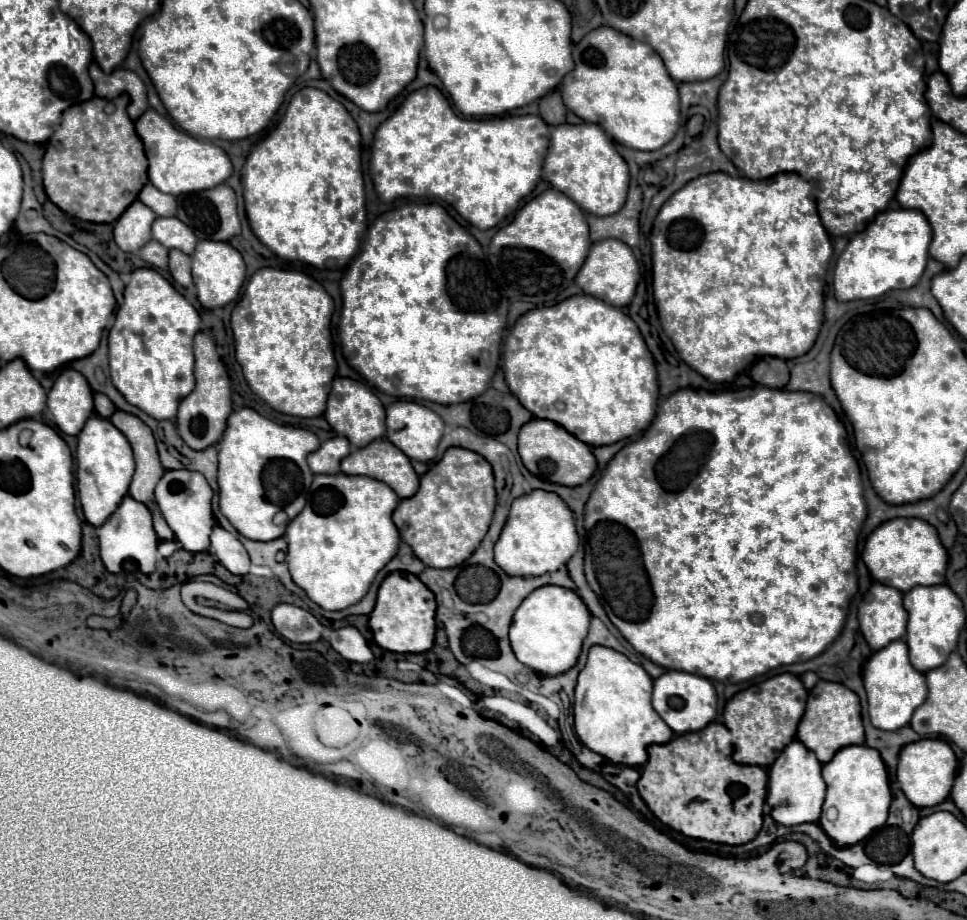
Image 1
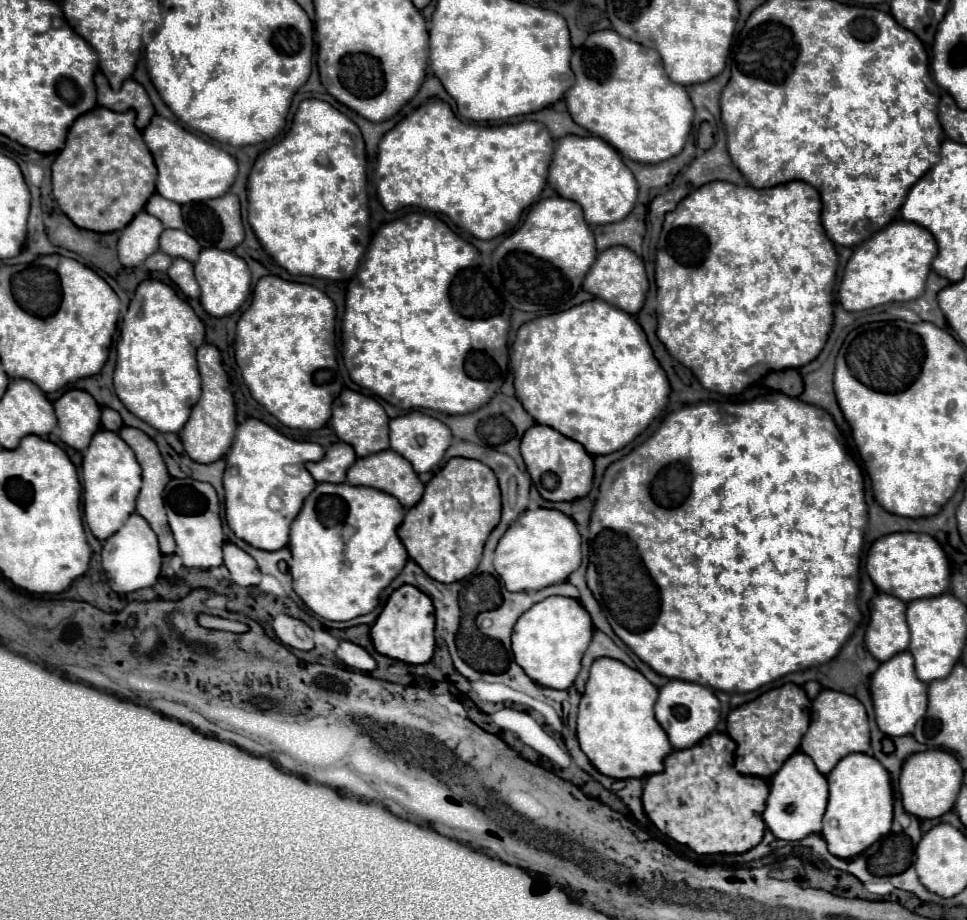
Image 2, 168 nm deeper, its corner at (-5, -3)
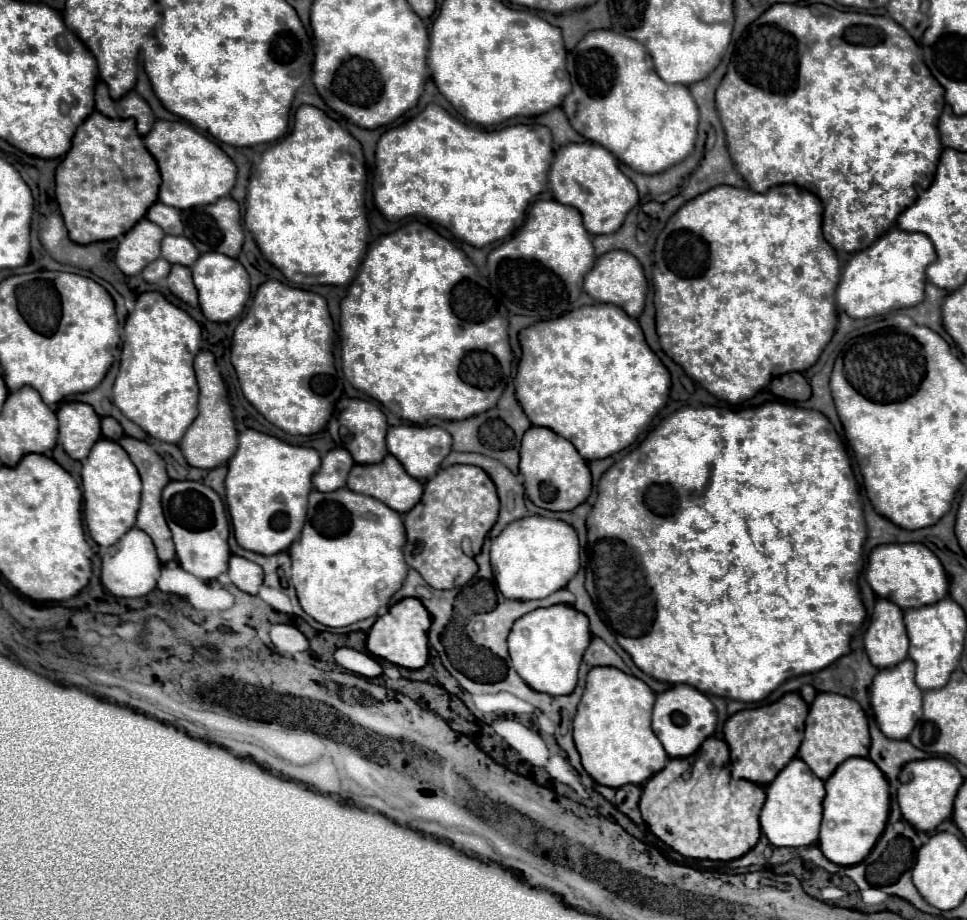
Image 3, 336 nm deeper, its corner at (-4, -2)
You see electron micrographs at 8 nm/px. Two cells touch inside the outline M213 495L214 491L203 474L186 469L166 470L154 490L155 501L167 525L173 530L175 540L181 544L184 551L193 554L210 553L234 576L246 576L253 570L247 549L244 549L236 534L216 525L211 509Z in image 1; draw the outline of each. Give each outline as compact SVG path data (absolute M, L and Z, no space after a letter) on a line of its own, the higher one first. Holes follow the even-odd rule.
M166 470L154 490L154 498L175 540L189 553L210 553L210 537L216 520L211 509L214 491L200 472Z
M214 526L210 537L210 555L218 558L218 563L224 566L234 576L246 576L253 570L247 549L236 538L236 534Z

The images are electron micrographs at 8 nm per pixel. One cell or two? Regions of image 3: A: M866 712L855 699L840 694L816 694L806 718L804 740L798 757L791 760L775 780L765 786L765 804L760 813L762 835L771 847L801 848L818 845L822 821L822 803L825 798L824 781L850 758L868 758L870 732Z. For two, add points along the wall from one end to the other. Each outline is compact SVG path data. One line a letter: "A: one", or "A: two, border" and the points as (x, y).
A: two, border (797, 757), (818, 777), (824, 780)

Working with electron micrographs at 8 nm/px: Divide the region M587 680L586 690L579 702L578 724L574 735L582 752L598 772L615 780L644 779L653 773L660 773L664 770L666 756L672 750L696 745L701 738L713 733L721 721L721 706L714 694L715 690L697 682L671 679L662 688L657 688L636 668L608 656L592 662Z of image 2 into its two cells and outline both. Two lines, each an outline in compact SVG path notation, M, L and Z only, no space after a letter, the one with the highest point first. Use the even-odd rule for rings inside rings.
M608 656L592 662L587 680L574 735L591 764L598 772L615 780L644 779L664 770L665 758L673 747L655 716L659 688L636 668Z
M671 679L659 688L655 703L655 716L667 733L673 750L694 746L701 738L706 738L715 731L721 721L721 706L714 693L713 688L682 679Z

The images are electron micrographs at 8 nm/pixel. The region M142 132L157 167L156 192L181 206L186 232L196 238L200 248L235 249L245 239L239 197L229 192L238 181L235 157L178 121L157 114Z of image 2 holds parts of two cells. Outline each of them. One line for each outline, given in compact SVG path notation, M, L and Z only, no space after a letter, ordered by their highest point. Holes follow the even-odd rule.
M154 114L142 132L157 167L156 192L162 197L183 206L222 197L238 181L239 168L235 157L178 121Z
M225 193L222 197L205 199L181 206L185 230L199 242L200 248L212 248L231 251L244 241L245 229L242 223L241 205L235 193Z

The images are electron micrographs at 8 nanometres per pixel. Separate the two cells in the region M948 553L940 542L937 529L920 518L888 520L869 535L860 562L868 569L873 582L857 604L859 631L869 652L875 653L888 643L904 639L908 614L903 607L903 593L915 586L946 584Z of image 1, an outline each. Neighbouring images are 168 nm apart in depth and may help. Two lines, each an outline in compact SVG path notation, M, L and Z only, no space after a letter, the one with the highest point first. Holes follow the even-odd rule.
M895 518L883 522L878 528L869 535L865 542L861 564L868 569L871 580L892 586L899 592L907 593L915 586L936 586L946 584L947 567L948 567L948 551L943 547L940 538L934 526L928 522L924 522L920 518Z
M873 581L872 585L865 590L862 600L857 604L859 631L865 639L868 650L875 653L888 643L904 639L908 621L908 614L903 607L903 593L892 586Z

